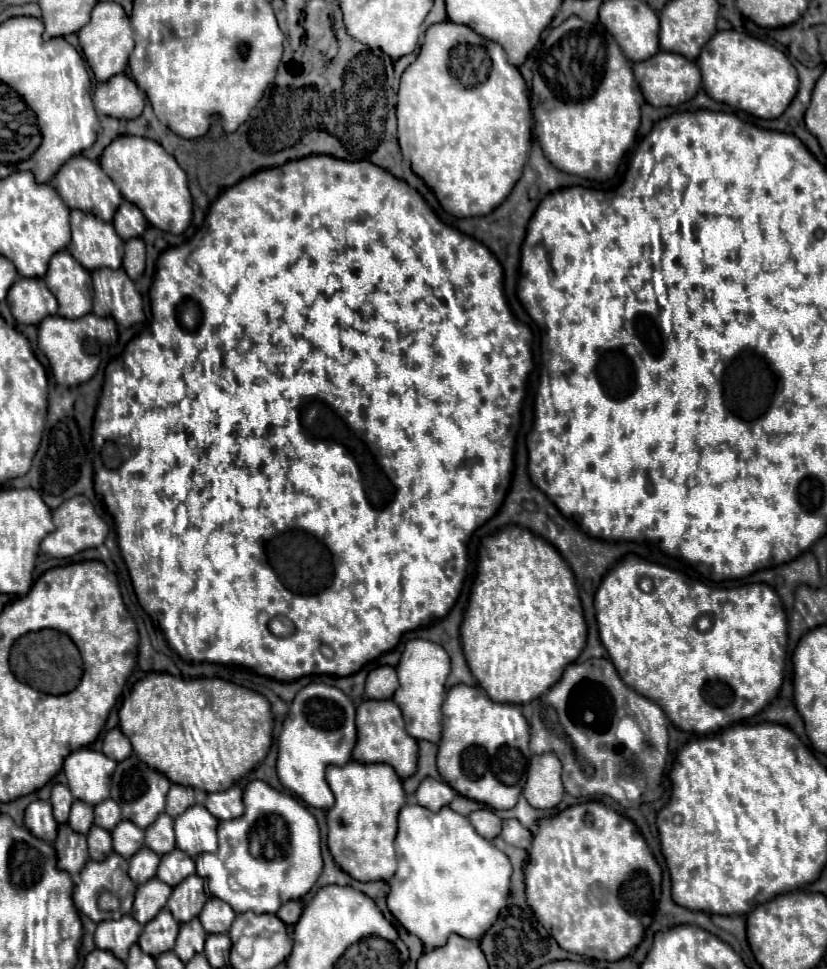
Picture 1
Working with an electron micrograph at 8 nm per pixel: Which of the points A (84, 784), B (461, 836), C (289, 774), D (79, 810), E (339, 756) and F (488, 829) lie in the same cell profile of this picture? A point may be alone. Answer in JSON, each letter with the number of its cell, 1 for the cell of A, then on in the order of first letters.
{"A":1,"B":2,"C":3,"D":4,"E":3,"F":5}

